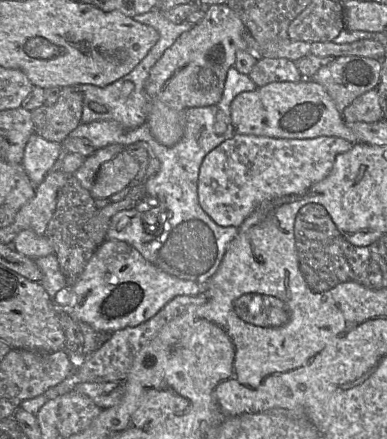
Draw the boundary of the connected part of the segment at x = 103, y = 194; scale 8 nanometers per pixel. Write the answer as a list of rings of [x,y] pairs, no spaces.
[[[123,149],[103,163],[95,177],[90,193],[94,199],[110,198],[130,185],[140,170],[140,163]]]

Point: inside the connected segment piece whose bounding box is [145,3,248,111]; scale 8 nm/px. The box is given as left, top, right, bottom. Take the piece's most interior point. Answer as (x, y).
(191, 73)

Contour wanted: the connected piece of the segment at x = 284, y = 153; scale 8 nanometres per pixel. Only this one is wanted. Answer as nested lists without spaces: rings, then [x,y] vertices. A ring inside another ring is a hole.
[[[235,133],[204,157],[198,177],[199,204],[216,224],[238,228],[263,201],[309,190],[328,176],[337,156],[352,148],[351,142],[334,136],[283,139]]]

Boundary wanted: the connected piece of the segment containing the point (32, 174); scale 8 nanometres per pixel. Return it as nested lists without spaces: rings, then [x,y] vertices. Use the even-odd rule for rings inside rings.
[[[36,133],[30,136],[22,165],[34,186],[39,185],[53,170],[61,152],[61,143],[47,141]]]

